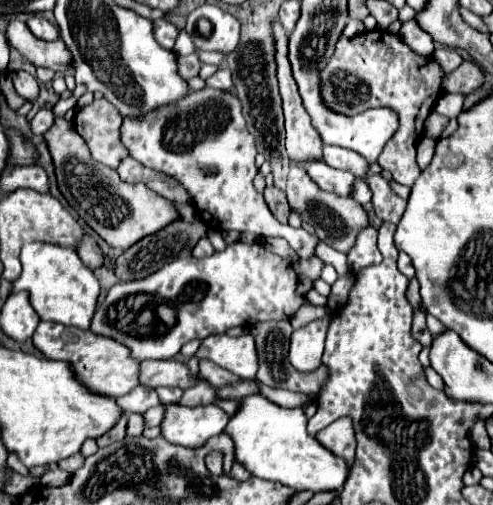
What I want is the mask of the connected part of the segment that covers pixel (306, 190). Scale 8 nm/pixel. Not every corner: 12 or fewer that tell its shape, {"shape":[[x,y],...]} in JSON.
{"shape":[[292,165],[290,207],[340,253],[370,225],[350,197],[322,191]]}

